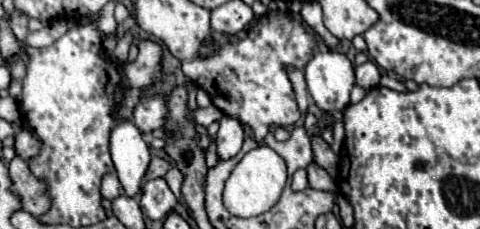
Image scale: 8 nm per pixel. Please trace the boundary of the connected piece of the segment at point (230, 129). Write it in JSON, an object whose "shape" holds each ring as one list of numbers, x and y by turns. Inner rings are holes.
{"shape":[[224,115,220,121,220,129,216,135,216,147,218,147,218,157,220,159,232,159,244,141,244,129,242,125,234,119]]}

